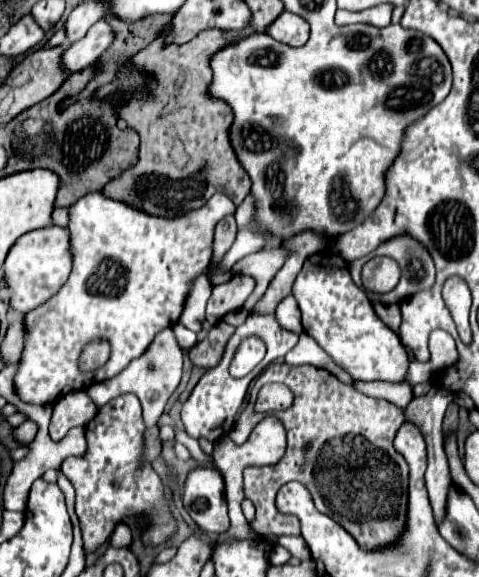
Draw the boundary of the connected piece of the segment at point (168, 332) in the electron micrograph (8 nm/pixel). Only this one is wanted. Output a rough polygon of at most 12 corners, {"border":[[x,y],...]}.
{"border":[[163,329],[119,375],[95,383],[97,407],[141,399],[145,457],[161,453],[157,419],[181,381],[181,347]]}

